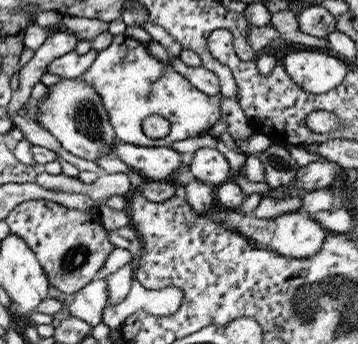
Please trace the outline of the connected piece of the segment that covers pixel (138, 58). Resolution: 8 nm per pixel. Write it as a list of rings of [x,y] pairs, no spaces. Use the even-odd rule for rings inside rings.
[[[123,34],[113,36],[112,42],[97,52],[91,66],[81,75],[100,96],[115,138],[134,146],[170,148],[172,142],[207,132],[220,119],[220,98],[200,92],[172,67],[164,67],[152,58],[146,47]],[[150,114],[158,114],[170,123],[170,132],[160,140],[150,140],[142,133],[142,119]]]

